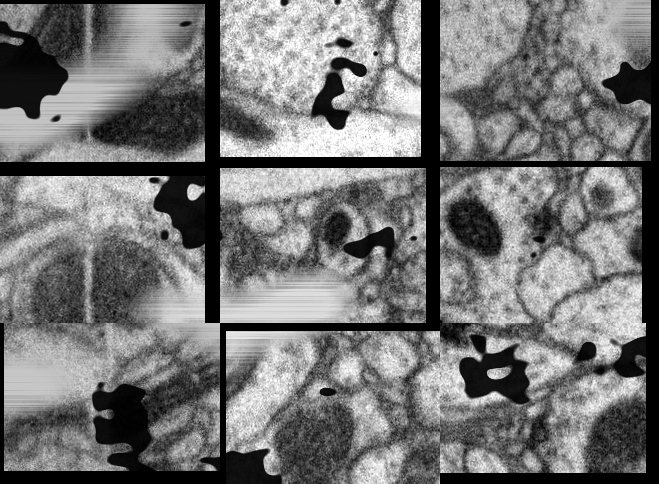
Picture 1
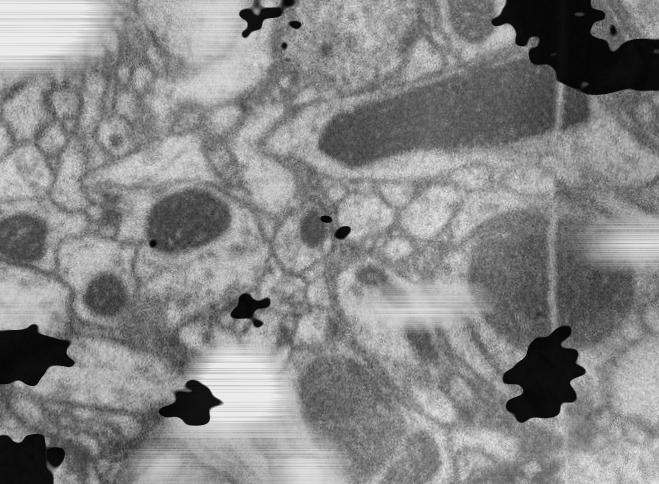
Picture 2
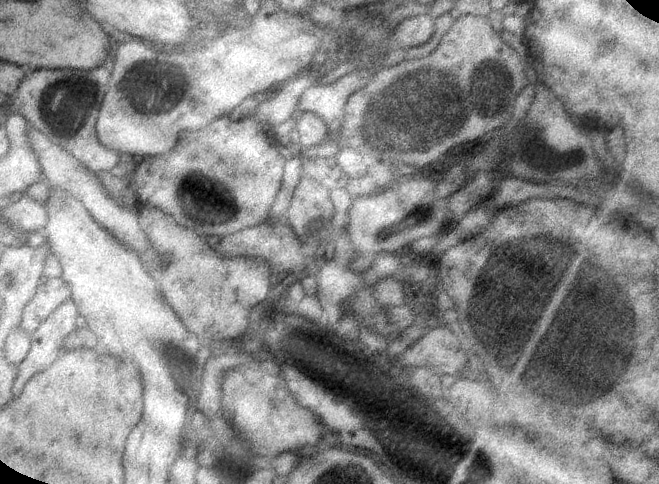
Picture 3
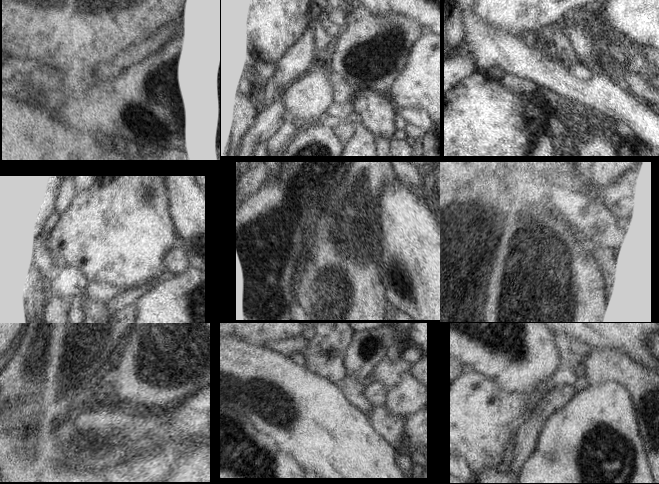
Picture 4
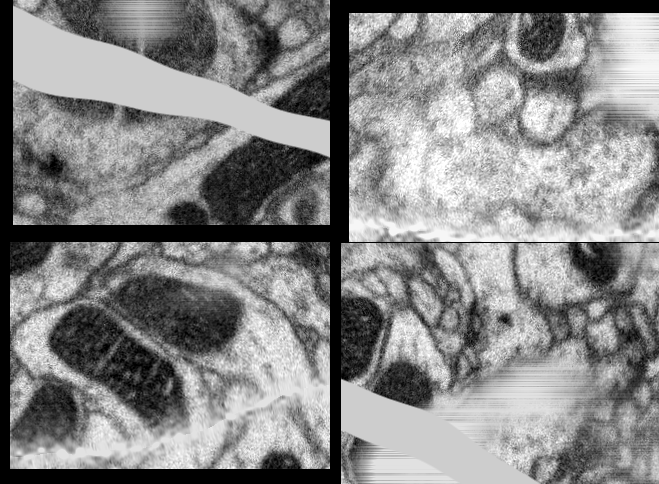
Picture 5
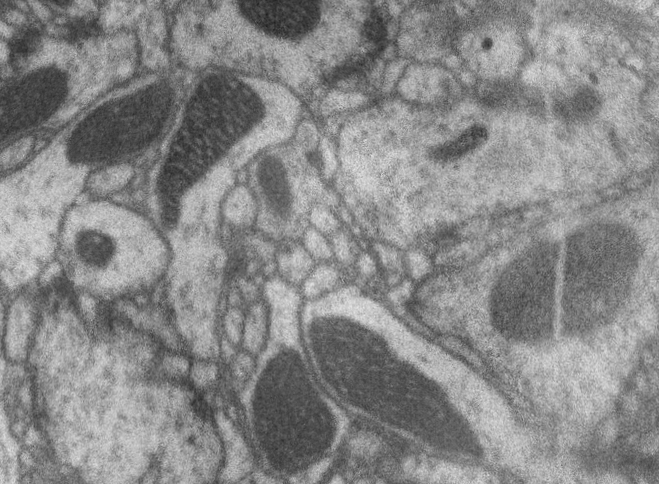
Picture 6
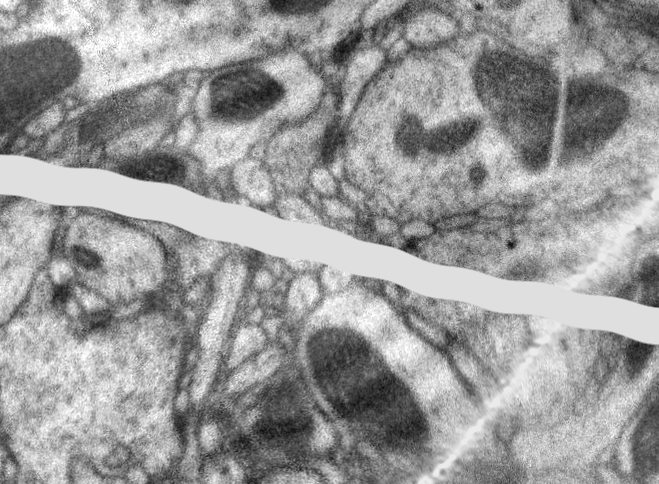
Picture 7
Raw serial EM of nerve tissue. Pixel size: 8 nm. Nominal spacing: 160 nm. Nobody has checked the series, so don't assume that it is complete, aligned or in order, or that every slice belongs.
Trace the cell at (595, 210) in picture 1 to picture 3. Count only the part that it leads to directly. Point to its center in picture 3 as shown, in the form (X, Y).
(19, 168)

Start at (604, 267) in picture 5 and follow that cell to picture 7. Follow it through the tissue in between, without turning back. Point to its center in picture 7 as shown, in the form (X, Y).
(108, 256)

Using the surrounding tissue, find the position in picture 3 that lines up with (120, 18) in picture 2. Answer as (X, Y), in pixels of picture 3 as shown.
(37, 334)

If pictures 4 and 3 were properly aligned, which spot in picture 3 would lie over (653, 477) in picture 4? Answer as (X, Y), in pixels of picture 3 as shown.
(111, 58)

